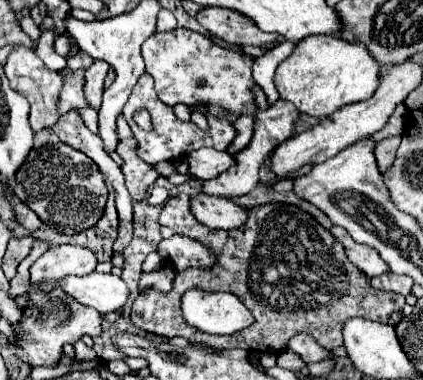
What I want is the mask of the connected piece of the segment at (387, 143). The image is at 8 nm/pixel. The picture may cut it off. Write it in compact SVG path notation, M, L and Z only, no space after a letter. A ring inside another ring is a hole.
M393 136L393 138L385 138L381 142L375 144L375 158L377 158L377 166L379 166L379 172L385 172L395 160L395 150L399 148L399 142L401 142L401 136Z

